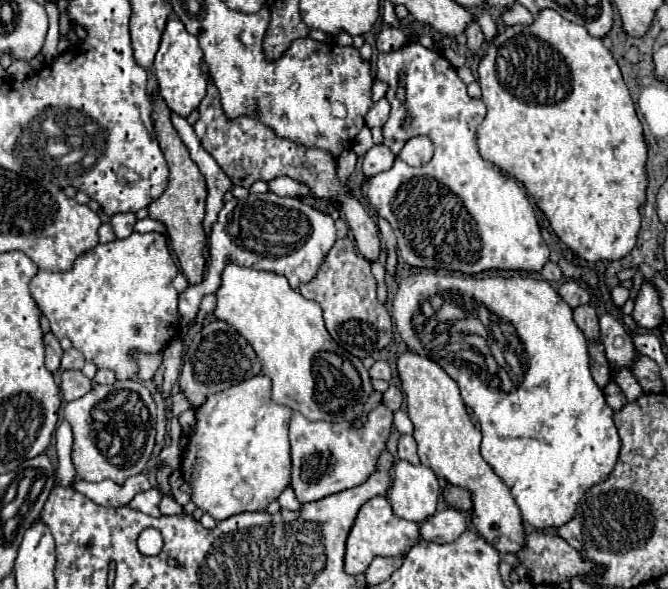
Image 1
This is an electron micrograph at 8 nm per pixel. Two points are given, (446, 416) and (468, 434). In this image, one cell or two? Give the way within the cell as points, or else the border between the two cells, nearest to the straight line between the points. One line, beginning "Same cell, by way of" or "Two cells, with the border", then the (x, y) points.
Same cell, by way of (453, 431)

